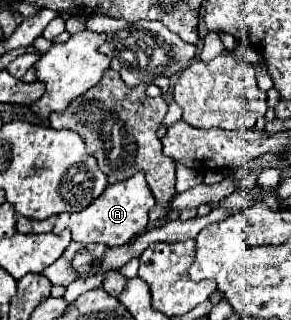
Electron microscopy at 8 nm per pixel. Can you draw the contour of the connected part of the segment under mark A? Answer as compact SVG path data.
M136 173L128 181L120 181L116 185L108 185L106 191L84 211L80 213L62 213L54 225L54 233L62 229L72 231L72 239L78 243L104 243L108 247L120 247L128 243L128 239L146 231L148 211L156 205L146 179L142 173Z

